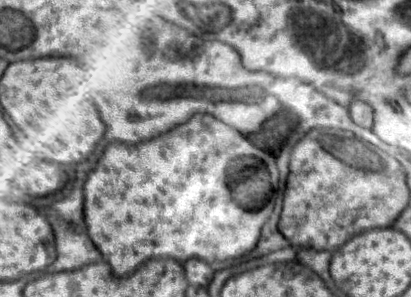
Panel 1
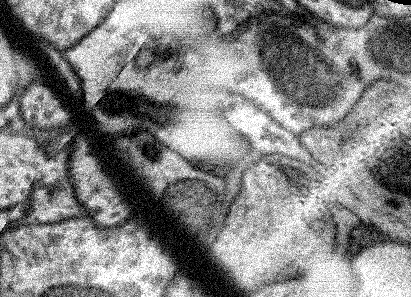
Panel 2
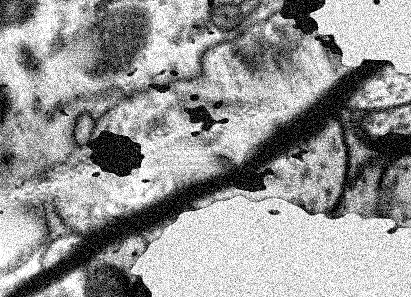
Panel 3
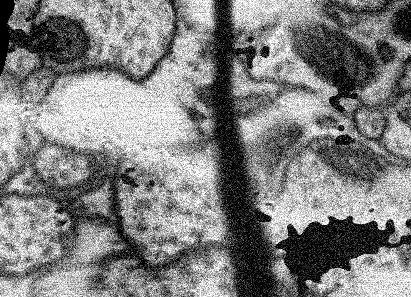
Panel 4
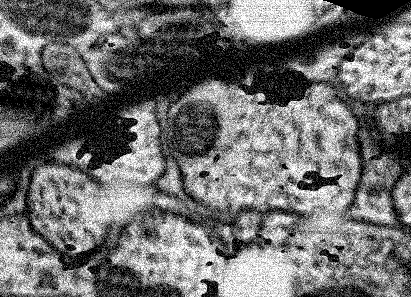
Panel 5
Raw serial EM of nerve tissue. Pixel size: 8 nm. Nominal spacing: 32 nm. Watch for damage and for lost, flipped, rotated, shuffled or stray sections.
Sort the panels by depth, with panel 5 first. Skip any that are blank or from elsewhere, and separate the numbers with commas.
5, 2, 4, 1, 3

